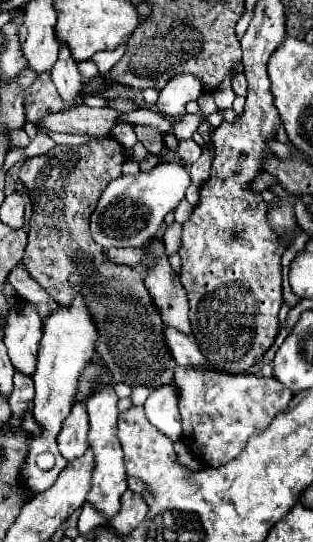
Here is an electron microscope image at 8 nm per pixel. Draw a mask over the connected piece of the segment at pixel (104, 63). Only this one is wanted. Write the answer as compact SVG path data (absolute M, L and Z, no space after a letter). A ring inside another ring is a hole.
M122 42L118 48L114 48L112 52L110 50L106 50L106 52L98 52L98 54L94 54L94 62L98 64L98 68L100 68L100 74L108 74L110 70L112 70L112 66L122 58L122 54L124 54L124 50L126 50L126 44Z

